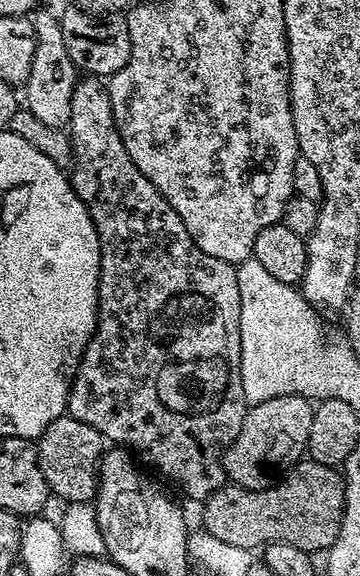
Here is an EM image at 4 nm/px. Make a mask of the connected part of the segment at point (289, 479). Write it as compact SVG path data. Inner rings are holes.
M301 460L283 477L262 490L248 490L244 486L225 484L209 498L203 499L202 506L203 529L223 543L251 552L270 542L294 544L294 548L309 552L327 552L332 549L334 540L338 540L338 532L342 528L344 479L335 466Z

